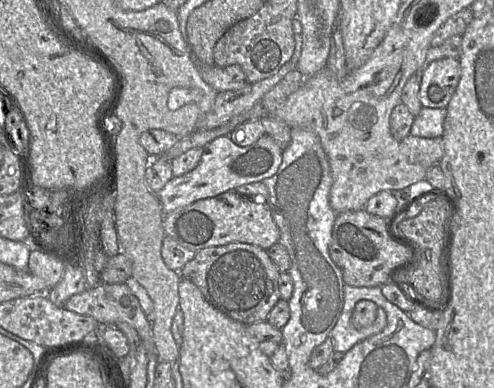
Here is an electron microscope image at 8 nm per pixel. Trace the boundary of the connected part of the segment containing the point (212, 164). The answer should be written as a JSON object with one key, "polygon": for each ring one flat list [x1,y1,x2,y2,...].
{"polygon":[[221,136,203,149,201,160,195,169,182,176,173,177,156,194,164,215,195,201,211,198,227,191,236,190,239,186,272,177,278,171,283,155,283,150,269,136,262,136,249,146,239,146,229,136]]}

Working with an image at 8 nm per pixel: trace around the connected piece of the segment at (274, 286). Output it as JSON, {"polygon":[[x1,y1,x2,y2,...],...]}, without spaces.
{"polygon":[[233,242,196,252,180,275,192,281,205,299,223,314,245,325,251,325,267,321,269,313,281,299,280,273,266,250,253,244]]}

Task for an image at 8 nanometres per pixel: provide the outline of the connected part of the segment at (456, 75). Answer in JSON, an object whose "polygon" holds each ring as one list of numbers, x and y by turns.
{"polygon":[[444,57,423,67,419,100,423,107,447,108,461,76,459,60]]}

